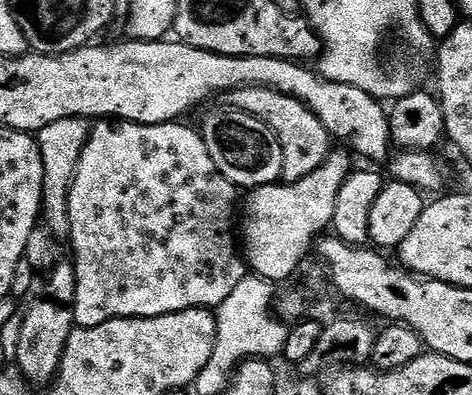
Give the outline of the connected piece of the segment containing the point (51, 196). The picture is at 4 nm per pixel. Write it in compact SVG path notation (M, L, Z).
M68 117L60 121L52 121L52 125L48 125L36 135L40 157L44 161L42 223L50 236L58 241L67 240L70 236L71 219L68 213L68 197L72 189L72 181L76 177L76 169L80 165L80 153L84 153L84 145L90 136L91 126L91 120Z

